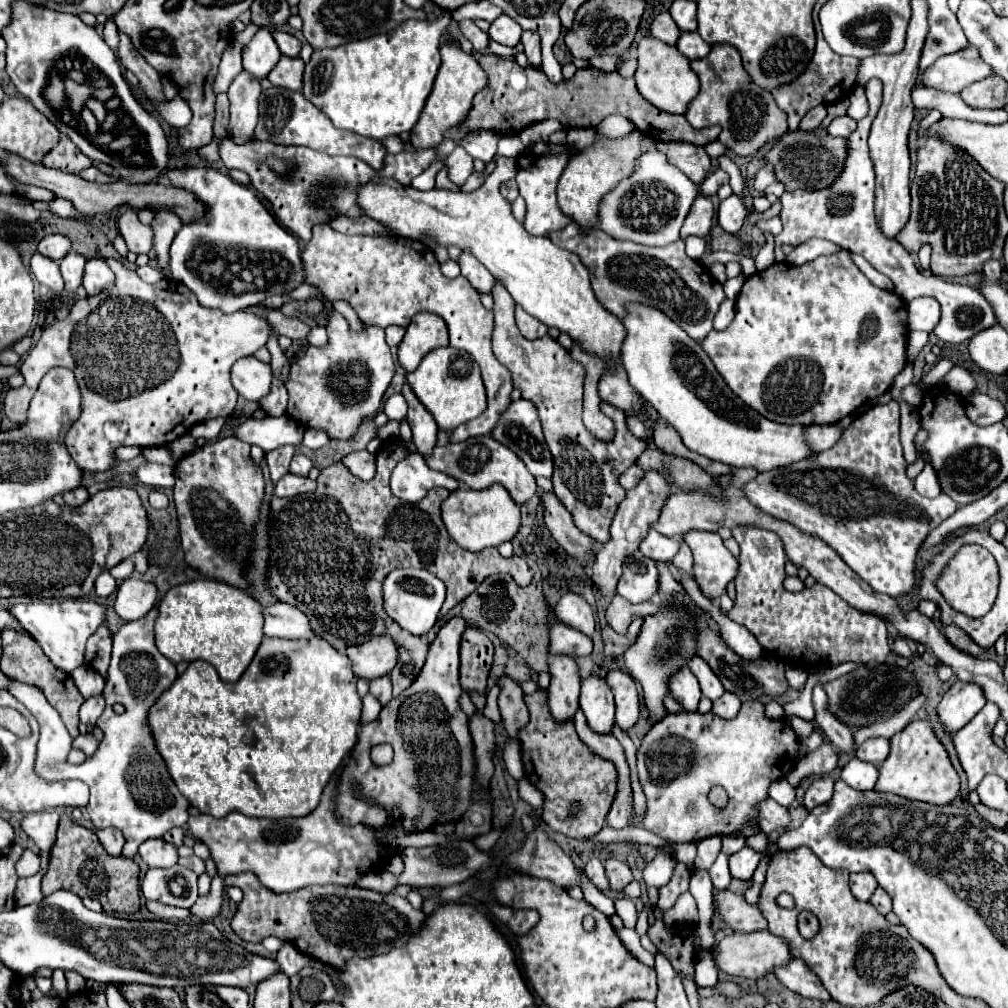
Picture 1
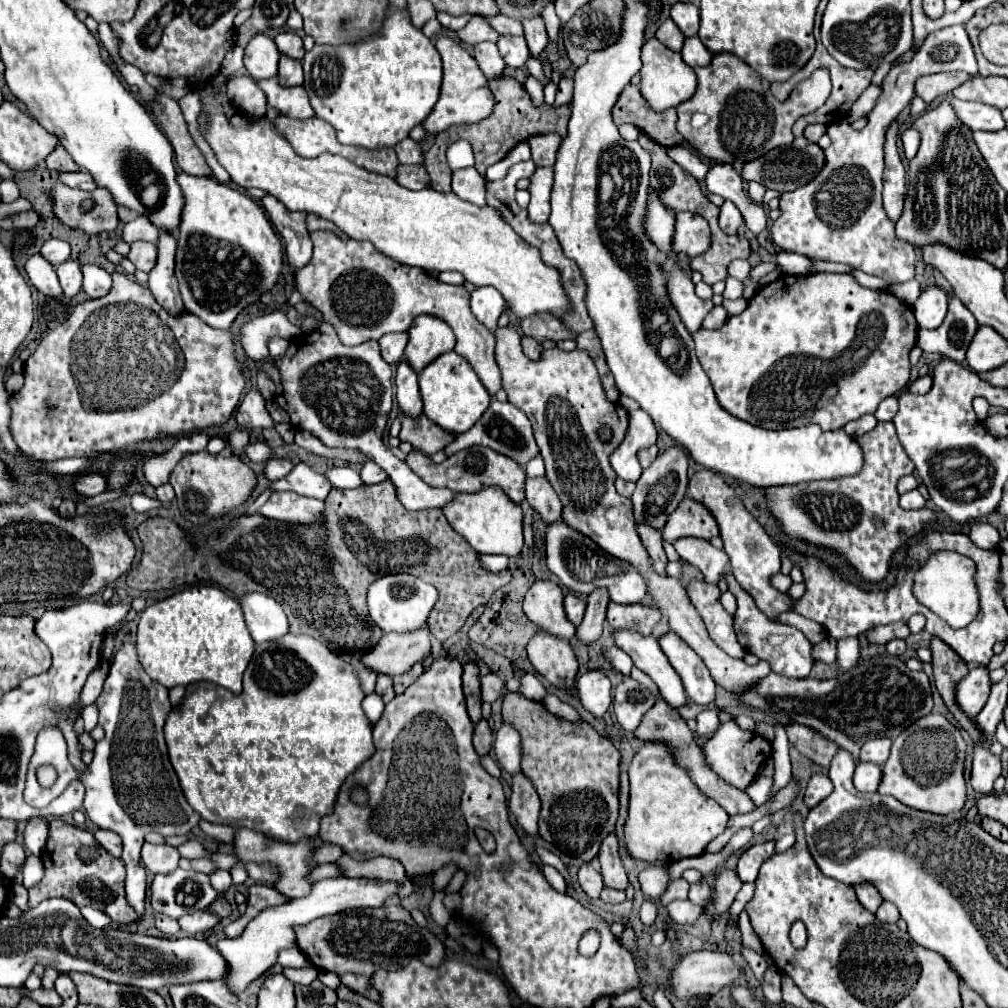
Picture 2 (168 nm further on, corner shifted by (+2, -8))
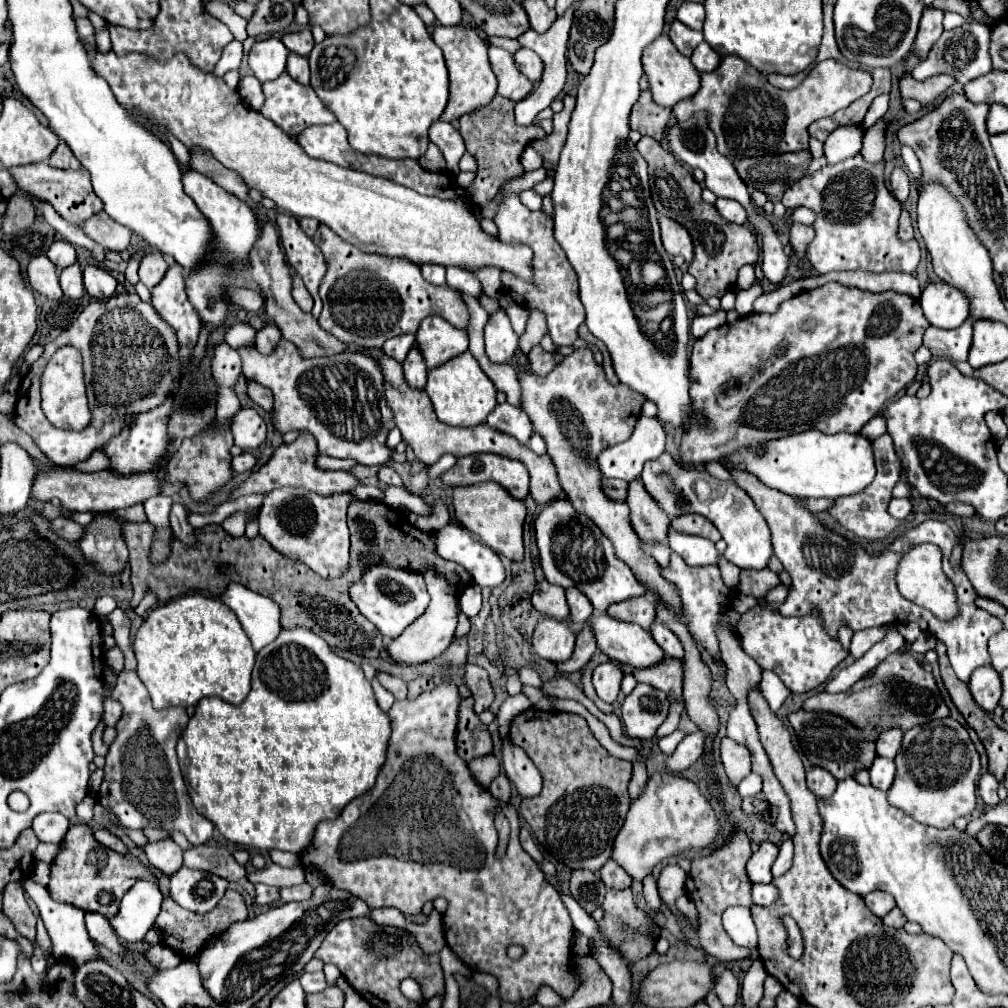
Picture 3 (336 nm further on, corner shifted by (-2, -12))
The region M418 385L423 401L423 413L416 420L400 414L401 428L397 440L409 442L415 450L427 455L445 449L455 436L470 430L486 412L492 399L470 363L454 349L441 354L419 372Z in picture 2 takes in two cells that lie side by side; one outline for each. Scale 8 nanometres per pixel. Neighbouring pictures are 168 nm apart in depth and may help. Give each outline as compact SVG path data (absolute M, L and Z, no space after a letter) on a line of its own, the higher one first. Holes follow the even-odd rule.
M454 349L441 354L419 372L418 385L424 415L445 432L451 432L455 436L470 430L486 412L492 399L470 363Z
M422 413L419 419L413 420L412 417L401 415L401 428L398 433L398 441L406 441L415 450L427 455L445 449L455 439L455 434L445 432L428 417Z

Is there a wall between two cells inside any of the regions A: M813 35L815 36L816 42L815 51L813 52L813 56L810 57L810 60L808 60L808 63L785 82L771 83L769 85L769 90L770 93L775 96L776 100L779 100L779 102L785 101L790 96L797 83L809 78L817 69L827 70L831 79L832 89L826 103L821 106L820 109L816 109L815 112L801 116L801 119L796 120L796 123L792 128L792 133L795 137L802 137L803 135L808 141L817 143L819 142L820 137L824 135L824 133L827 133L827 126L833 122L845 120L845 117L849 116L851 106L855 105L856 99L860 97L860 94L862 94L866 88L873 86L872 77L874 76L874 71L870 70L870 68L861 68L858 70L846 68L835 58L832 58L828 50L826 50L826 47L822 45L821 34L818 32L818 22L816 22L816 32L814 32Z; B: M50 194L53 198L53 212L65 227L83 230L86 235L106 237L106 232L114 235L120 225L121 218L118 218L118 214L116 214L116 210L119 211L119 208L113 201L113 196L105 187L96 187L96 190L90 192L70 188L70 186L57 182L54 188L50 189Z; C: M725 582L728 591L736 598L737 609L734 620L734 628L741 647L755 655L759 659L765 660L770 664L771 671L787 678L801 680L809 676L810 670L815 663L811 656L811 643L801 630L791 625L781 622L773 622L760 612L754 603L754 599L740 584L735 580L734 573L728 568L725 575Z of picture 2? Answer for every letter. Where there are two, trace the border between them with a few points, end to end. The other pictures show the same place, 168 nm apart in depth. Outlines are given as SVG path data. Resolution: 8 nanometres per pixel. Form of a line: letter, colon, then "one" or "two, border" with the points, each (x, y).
A: two, border (826, 127), (821, 122), (810, 123), (803, 130), (803, 134)
B: one
C: one

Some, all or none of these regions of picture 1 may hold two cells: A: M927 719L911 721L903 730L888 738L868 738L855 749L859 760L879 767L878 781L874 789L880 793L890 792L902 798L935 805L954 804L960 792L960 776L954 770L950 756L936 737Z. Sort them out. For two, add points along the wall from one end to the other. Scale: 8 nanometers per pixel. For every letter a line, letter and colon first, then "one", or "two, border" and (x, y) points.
A: two, border (889, 739), (890, 749), (879, 766)

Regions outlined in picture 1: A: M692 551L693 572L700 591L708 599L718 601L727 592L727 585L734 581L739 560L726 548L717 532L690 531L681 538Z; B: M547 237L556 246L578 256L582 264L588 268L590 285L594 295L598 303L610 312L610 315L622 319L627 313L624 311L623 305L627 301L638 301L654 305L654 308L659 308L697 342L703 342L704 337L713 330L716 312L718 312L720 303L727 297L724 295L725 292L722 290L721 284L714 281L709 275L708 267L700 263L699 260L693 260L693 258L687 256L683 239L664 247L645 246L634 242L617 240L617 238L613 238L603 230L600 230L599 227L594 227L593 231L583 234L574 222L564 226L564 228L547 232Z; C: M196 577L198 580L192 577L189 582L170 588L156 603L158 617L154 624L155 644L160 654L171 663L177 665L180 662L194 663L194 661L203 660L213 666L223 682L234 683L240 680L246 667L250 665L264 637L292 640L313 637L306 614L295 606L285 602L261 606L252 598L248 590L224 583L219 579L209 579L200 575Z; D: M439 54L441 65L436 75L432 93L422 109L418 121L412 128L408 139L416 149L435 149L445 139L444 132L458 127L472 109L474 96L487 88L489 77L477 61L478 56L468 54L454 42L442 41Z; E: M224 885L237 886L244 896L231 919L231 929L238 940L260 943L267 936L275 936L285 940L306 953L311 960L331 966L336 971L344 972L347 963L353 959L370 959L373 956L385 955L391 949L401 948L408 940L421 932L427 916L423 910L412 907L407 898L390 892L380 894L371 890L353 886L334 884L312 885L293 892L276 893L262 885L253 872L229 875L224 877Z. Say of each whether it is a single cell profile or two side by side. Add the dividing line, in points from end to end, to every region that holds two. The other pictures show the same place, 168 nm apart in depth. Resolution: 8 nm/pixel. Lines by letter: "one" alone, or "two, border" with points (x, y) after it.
A: one
B: one
C: two, border (261, 606), (262, 633), (264, 636)
D: one
E: one

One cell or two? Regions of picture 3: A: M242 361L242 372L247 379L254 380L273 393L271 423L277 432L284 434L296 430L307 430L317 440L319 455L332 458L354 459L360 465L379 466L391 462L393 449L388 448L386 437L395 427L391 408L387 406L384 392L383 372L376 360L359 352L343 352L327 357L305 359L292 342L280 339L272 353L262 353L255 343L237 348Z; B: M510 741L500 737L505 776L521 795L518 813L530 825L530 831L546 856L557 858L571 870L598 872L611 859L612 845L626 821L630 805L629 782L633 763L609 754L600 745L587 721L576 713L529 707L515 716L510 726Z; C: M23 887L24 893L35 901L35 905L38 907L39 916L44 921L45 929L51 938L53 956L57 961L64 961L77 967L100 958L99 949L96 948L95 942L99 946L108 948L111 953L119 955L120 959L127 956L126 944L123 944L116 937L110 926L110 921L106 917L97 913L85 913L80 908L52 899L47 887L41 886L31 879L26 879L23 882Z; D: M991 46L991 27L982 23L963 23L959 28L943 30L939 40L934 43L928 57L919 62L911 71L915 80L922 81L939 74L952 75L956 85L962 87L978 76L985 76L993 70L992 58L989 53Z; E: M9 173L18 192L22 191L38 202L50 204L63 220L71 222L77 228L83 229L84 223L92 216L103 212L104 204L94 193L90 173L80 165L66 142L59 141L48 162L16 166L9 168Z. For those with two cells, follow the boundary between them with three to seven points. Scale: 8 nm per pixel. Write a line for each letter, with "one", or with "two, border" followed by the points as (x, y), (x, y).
A: one
B: two, border (510, 742), (517, 744), (531, 759), (542, 780), (538, 793), (522, 797)
C: two, border (85, 913), (83, 915), (83, 922), (87, 934), (95, 941)
D: one
E: two, border (47, 162), (54, 167), (61, 168), (80, 169), (83, 167)

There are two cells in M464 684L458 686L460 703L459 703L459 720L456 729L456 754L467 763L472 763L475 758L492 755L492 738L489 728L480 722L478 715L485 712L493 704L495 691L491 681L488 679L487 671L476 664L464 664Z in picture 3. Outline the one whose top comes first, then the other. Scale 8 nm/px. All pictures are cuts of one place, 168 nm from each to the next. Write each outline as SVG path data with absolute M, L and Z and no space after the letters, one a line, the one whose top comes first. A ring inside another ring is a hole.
M464 664L464 685L467 686L474 698L474 710L477 714L485 712L493 704L495 691L488 679L487 671L476 664Z
M458 686L459 720L456 729L456 754L467 763L472 763L475 758L492 755L492 738L489 728L480 722L474 710L474 698L467 686Z

